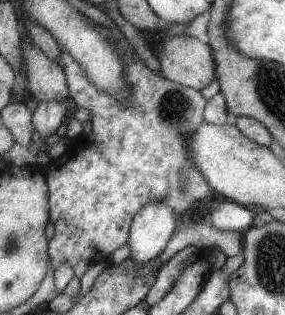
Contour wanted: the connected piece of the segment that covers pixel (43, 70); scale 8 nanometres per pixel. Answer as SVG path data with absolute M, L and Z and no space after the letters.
M21 40L22 58L28 74L28 90L38 102L68 100L70 87L66 71L59 62L48 58L38 46L30 40Z

